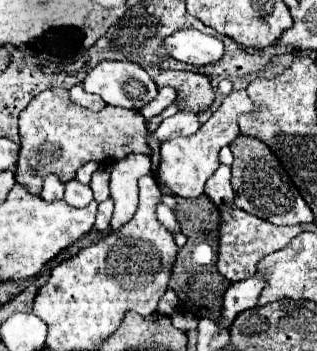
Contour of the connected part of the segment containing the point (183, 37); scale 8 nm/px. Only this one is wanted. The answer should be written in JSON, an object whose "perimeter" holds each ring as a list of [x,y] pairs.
{"perimeter":[[[182,28],[170,34],[160,46],[166,50],[168,56],[192,64],[196,68],[218,62],[224,52],[222,40],[202,34],[196,28]]]}

